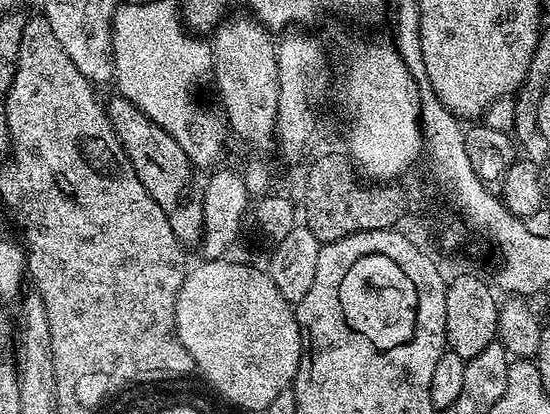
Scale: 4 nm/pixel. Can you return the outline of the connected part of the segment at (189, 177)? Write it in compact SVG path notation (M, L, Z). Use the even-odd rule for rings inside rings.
M122 97L106 100L105 110L109 121L113 125L115 135L121 141L141 185L161 205L161 213L165 213L165 221L169 221L169 229L173 229L173 237L183 244L184 248L198 244L203 238L203 222L205 209L203 208L204 184L199 183L196 168L192 167L185 149L157 125L157 121L150 119L145 113L137 109L129 100Z

